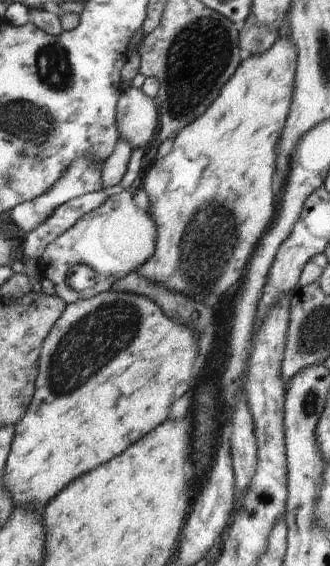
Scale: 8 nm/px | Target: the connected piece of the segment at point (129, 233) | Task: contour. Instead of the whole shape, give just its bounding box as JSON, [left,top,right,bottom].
[38,190,157,304]

